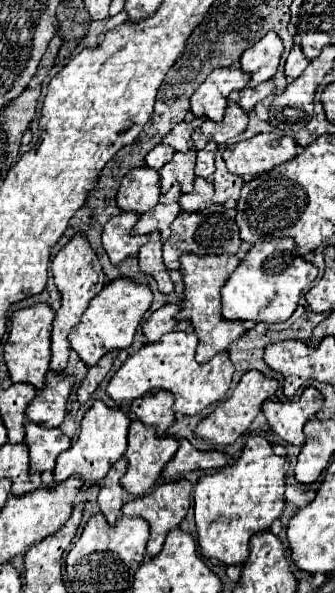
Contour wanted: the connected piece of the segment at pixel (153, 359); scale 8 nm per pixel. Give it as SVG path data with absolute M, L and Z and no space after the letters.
M173 331L163 335L157 343L143 345L111 377L107 385L107 395L117 403L131 403L137 397L143 397L145 393L167 389L175 395L175 407L173 407L175 411L183 415L197 415L205 407L225 397L235 369L227 353L219 353L211 361L199 365L195 361L195 347L197 347L197 335L193 331Z

